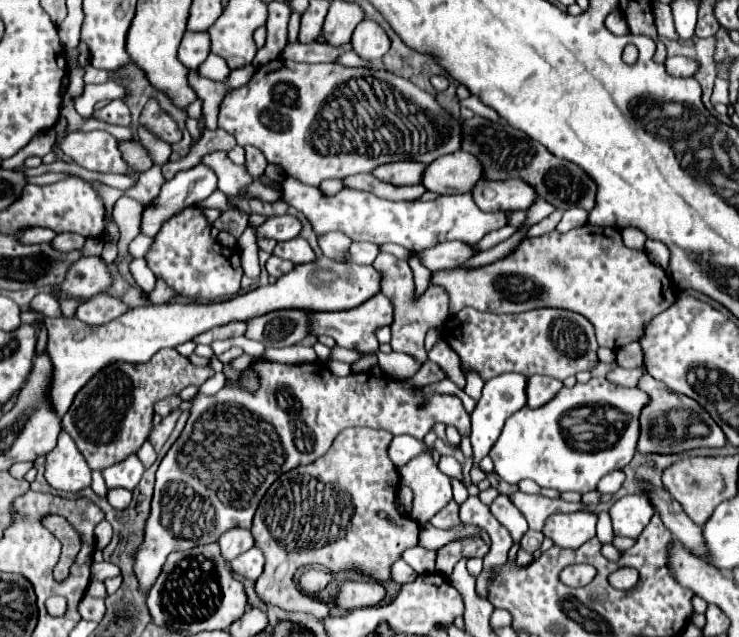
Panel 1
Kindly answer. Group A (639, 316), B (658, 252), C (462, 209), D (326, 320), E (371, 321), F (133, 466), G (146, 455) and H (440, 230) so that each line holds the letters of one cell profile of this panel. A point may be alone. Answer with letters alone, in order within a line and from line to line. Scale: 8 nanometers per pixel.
A
B
C H
D E
F
G

